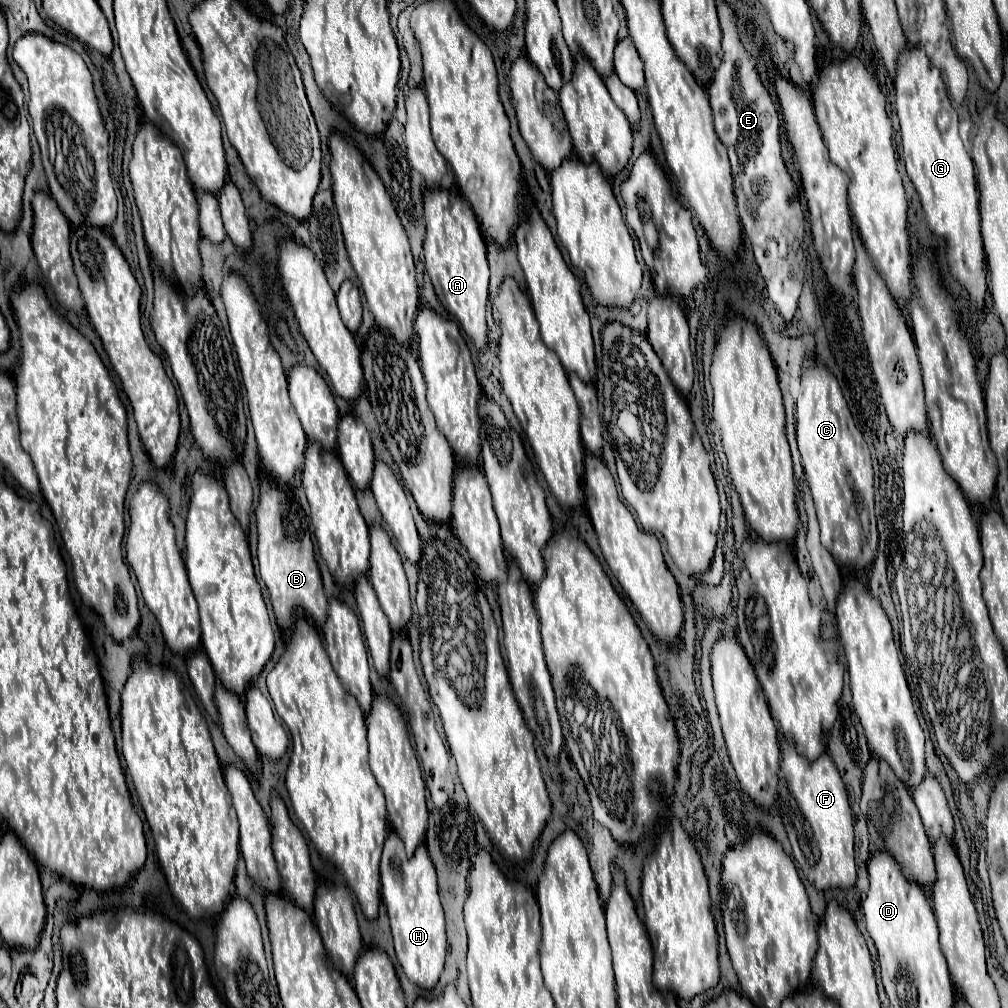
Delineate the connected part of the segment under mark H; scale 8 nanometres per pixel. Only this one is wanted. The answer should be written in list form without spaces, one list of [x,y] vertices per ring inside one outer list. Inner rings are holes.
[[[389,829],[381,859],[381,897],[389,913],[395,953],[405,975],[421,989],[433,989],[443,973],[447,955],[445,913],[439,899],[439,883],[431,855],[421,843],[413,857],[407,857],[401,837]],[[391,861],[399,861],[399,873],[391,869]]]

